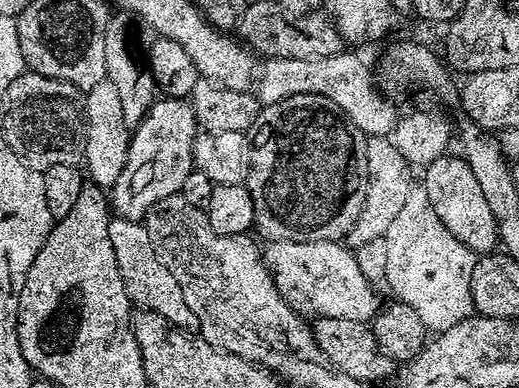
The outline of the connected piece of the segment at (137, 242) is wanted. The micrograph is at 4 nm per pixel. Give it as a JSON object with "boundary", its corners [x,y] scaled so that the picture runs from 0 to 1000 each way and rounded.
{"boundary":[[[218,559],[212,577],[212,629],[220,629],[220,670],[227,670],[227,701],[235,701],[247,765],[264,791],[293,799],[328,840],[356,856],[383,853],[382,814],[366,804],[366,784],[358,784],[358,763],[351,763],[351,742],[343,722],[335,722],[328,691],[320,691],[320,680],[304,670],[304,649],[297,649],[297,629],[289,629],[289,598],[276,570]]]}

